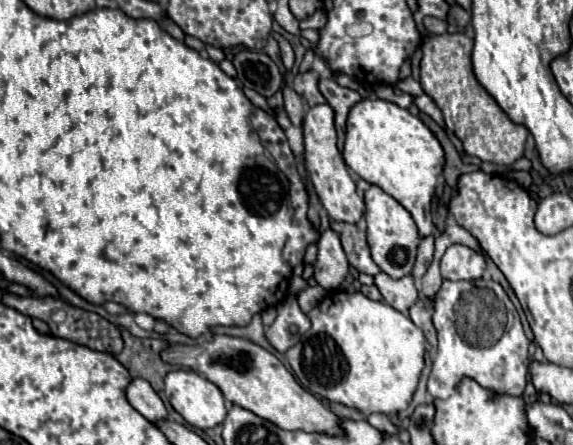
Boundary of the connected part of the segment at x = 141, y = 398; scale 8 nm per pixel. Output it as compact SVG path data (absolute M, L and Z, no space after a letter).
M135 378L127 386L127 400L139 414L143 414L151 422L169 420L169 412L167 412L163 400L157 396L157 392L145 380Z

